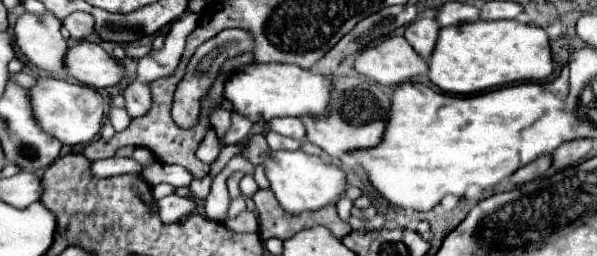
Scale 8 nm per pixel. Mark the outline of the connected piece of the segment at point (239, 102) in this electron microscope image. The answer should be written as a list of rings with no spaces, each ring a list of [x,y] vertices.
[[[248,64],[226,82],[226,100],[254,124],[280,116],[328,116],[332,82],[292,64]]]

